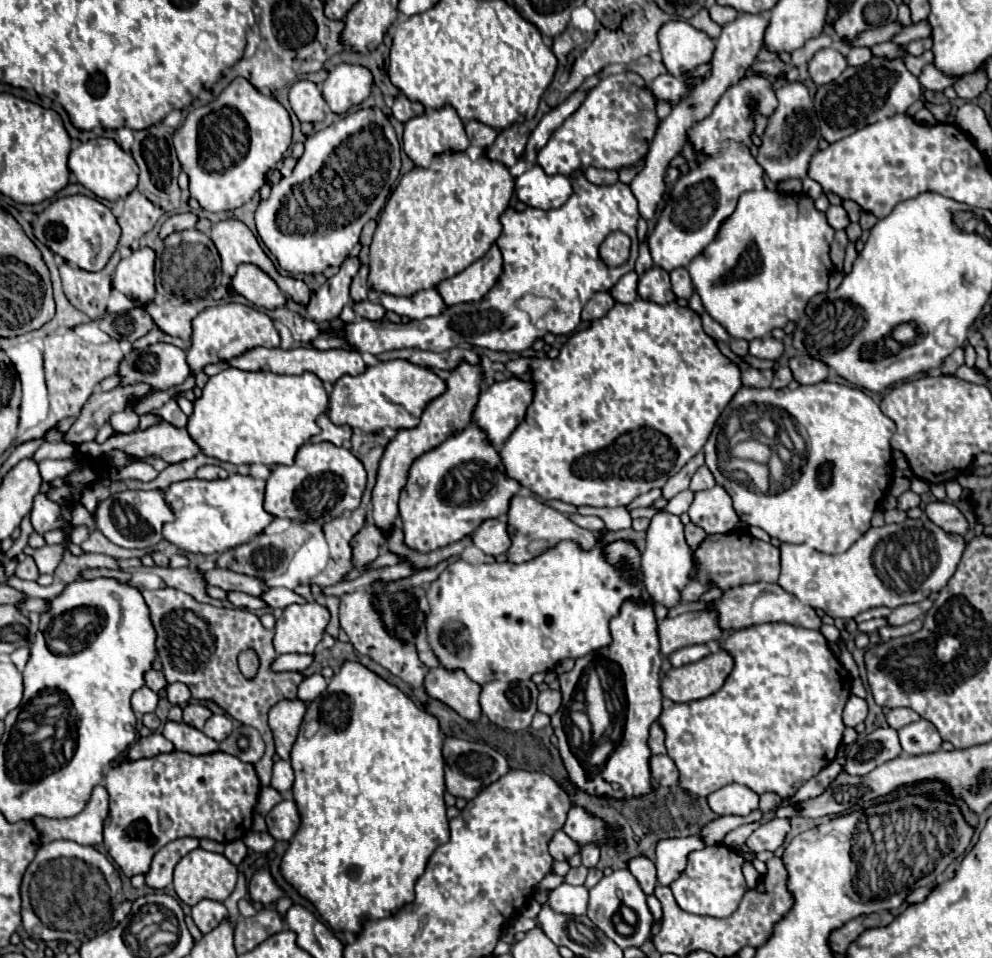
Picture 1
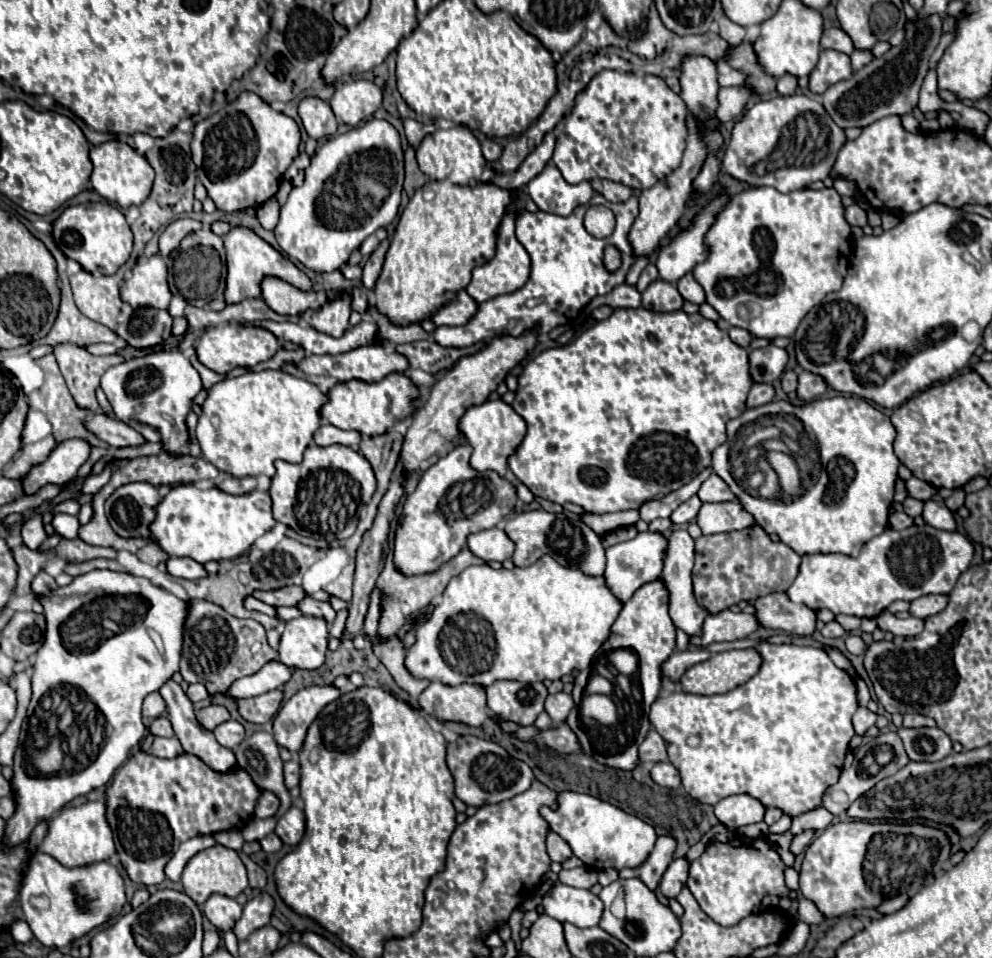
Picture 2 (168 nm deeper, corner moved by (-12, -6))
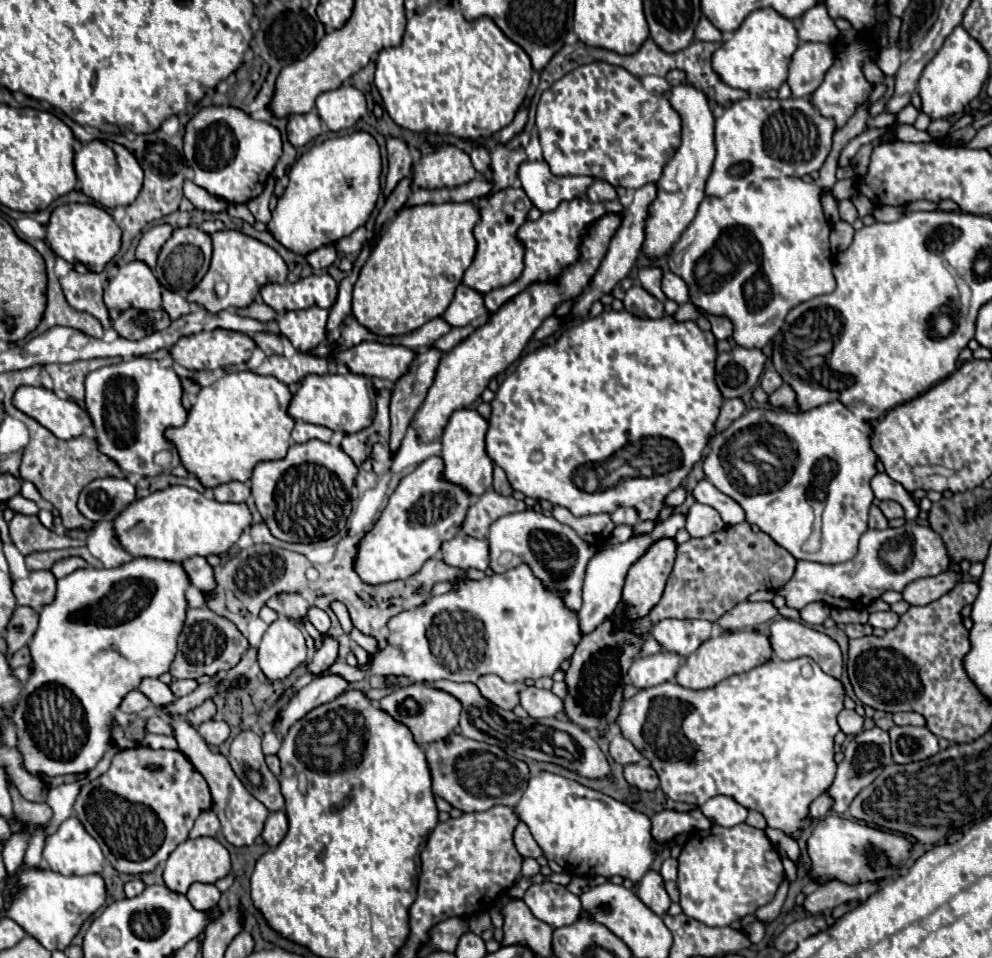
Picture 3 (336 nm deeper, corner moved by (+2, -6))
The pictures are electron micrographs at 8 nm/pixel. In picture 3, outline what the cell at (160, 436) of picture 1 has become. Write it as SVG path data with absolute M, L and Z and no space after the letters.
M20 386L14 394L14 406L38 420L54 436L62 440L78 438L84 434L84 428L92 426L92 420L84 408L72 400L58 398L52 390Z

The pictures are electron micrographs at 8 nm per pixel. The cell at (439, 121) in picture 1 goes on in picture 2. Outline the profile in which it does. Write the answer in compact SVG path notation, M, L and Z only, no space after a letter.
M454 126L448 130L436 130L434 134L428 134L422 140L422 144L418 146L416 158L418 158L420 170L430 180L450 180L450 182L460 184L460 186L468 186L468 184L478 182L482 178L482 172L486 166L480 142L464 126Z

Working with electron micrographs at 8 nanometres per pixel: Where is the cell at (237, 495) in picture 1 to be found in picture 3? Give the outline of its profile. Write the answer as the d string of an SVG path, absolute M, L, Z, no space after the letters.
M168 486L164 490L152 492L146 498L140 498L116 518L116 536L122 548L134 558L160 558L170 562L182 562L190 556L222 556L232 548L240 534L250 528L252 512L250 508L234 502L216 502L206 498L188 486Z

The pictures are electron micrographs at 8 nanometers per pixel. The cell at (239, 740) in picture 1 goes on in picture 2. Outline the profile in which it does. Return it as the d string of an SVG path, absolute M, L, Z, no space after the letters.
M256 732L244 738L236 748L238 766L250 774L260 790L274 792L280 798L278 816L282 816L290 806L292 798L282 776L282 758L278 754L278 744L268 732Z

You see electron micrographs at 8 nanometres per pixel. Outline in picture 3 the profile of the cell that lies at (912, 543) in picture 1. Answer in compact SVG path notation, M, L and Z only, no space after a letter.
M906 522L902 528L868 530L860 538L858 554L842 564L820 564L800 560L796 564L794 576L776 590L778 596L786 600L786 606L802 610L810 602L824 602L836 608L866 608L872 600L880 598L884 592L902 592L910 582L926 576L938 576L950 566L948 550L930 526L920 526L916 522Z

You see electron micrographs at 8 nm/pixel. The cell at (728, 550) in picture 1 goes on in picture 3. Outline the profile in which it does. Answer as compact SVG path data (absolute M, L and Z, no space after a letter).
M748 522L726 526L706 538L690 538L688 542L678 544L676 562L656 610L652 610L652 614L648 614L644 622L628 626L628 630L634 628L636 632L648 634L660 618L670 616L714 622L738 602L744 602L750 594L758 590L778 590L780 586L784 586L784 582L792 578L794 568L796 558L788 554L788 550L772 542L768 534L752 530Z

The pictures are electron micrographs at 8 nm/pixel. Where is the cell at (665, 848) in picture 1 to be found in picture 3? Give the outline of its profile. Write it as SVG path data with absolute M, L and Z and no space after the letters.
M648 870L644 874L644 878L638 882L638 898L648 908L652 908L658 916L664 916L668 906L670 906L670 898L664 890L664 880L654 870Z

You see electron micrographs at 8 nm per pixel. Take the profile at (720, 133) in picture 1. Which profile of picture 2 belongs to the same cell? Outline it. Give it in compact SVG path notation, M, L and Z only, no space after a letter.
M722 196L714 200L710 206L704 208L702 214L694 218L694 226L690 230L680 232L666 248L660 250L656 268L662 280L676 284L684 274L692 272L692 268L706 260L706 244L704 244L704 234L714 222L714 216L720 212L720 208L726 204L728 196Z

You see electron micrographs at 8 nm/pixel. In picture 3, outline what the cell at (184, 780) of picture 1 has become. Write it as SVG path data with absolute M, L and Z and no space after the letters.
M136 746L132 750L116 752L108 772L88 782L74 804L74 812L88 830L88 834L100 844L106 860L120 872L140 876L152 872L158 864L168 860L168 854L182 844L200 812L212 808L212 794L204 776L192 766L192 762L180 750L152 750Z

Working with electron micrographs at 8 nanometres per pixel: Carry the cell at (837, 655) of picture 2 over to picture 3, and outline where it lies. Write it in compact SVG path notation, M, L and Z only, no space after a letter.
M780 618L772 622L770 644L774 656L780 660L810 656L826 674L838 680L842 676L844 662L842 662L840 646L824 632L818 632L790 618Z

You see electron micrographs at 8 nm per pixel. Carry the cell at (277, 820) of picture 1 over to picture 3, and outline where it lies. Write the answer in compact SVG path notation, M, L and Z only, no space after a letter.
M282 810L268 814L268 820L266 820L264 832L262 832L262 838L266 840L266 844L270 848L276 848L282 842L282 838L286 836L286 832L288 832L288 818L286 818L286 814Z

